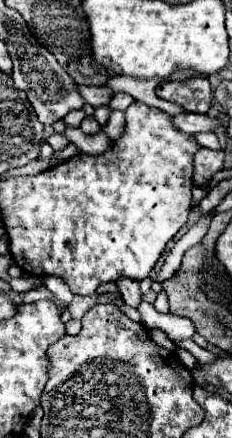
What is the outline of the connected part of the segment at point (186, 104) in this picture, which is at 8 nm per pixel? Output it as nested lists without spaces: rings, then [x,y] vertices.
[[[204,77],[174,81],[174,83],[160,83],[156,93],[160,99],[172,101],[190,113],[208,113],[210,101],[212,101],[210,83]]]

